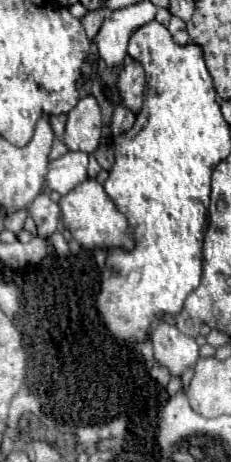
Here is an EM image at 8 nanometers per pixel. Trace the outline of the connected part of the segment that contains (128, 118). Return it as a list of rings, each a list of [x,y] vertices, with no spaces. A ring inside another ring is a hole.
[[[116,107],[114,117],[112,117],[112,133],[114,133],[114,137],[128,131],[128,127],[132,127],[134,119],[136,119],[136,115],[132,111],[128,111],[126,107]]]

